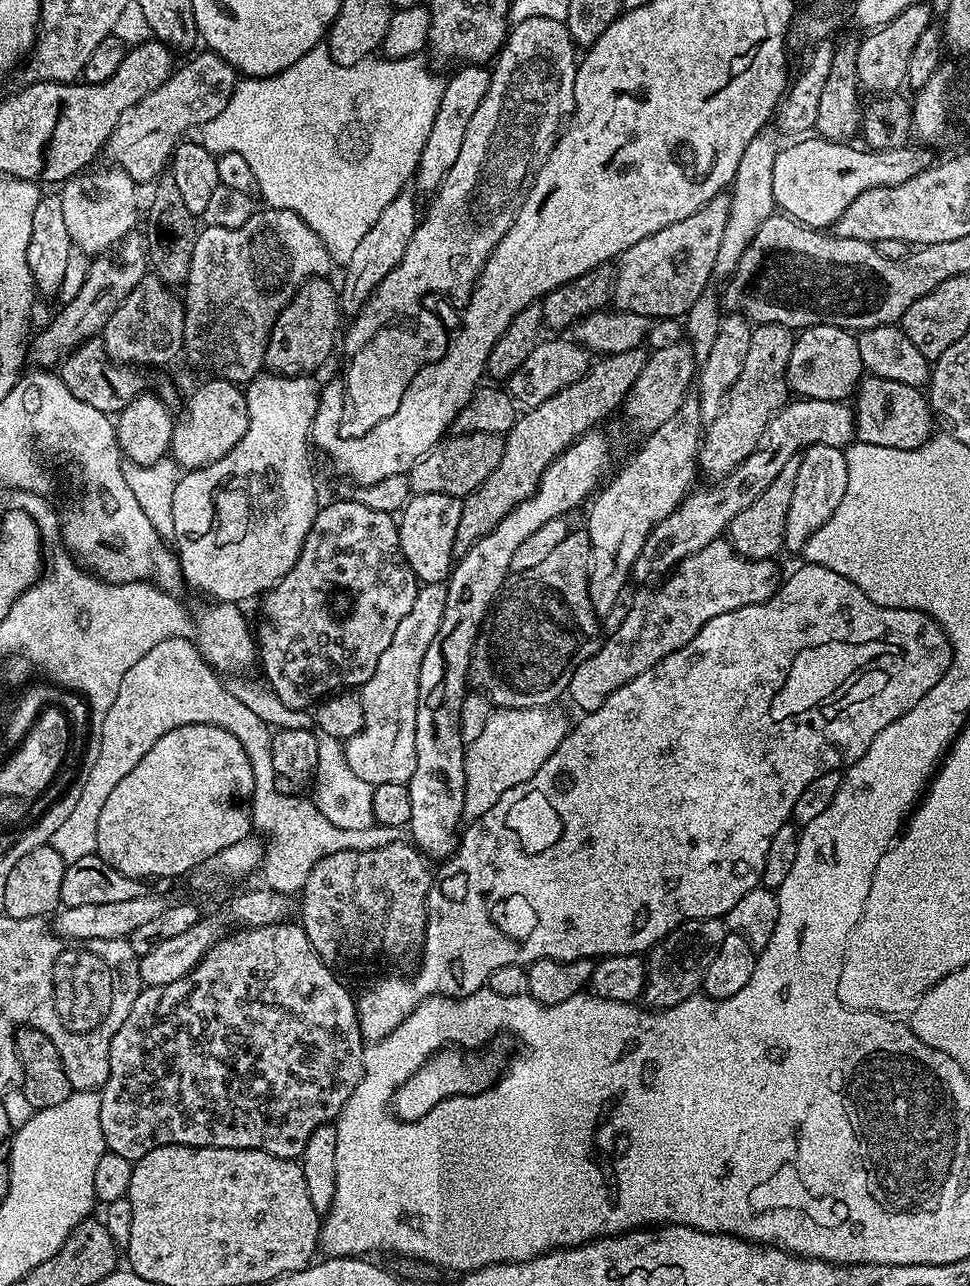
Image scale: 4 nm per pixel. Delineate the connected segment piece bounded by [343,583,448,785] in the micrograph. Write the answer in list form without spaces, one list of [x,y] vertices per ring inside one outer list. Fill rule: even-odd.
[[[447,583],[417,587],[410,614],[398,622],[398,630],[394,630],[390,646],[386,646],[382,658],[378,658],[374,674],[359,689],[364,725],[346,740],[343,747],[350,768],[370,784],[407,784],[414,774],[418,674],[422,670],[422,658],[426,658],[426,646],[430,646],[430,642],[434,642],[434,634],[438,634],[438,622],[442,622],[442,614],[446,610],[447,593]]]

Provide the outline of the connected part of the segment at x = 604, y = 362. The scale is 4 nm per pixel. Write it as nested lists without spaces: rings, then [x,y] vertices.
[[[643,347],[626,350],[622,354],[605,355],[603,358],[597,359],[600,361],[597,364],[595,361],[589,367],[588,373],[582,378],[578,378],[578,382],[558,390],[558,394],[546,398],[546,402],[542,402],[538,406],[527,409],[523,414],[517,415],[512,428],[504,436],[504,449],[502,450],[502,458],[498,461],[498,466],[494,466],[494,470],[490,470],[490,478],[486,478],[486,482],[482,482],[482,486],[478,486],[471,494],[463,497],[462,518],[458,518],[458,532],[454,542],[454,552],[456,554],[462,554],[466,550],[470,550],[470,546],[474,544],[479,536],[486,535],[498,522],[502,522],[502,518],[506,518],[506,514],[510,514],[510,510],[514,510],[516,504],[530,498],[534,494],[546,466],[554,458],[558,458],[558,454],[567,450],[575,440],[580,439],[585,432],[593,431],[599,425],[596,423],[603,416],[608,415],[615,408],[617,411],[623,405],[624,397],[632,389],[638,374],[642,374],[642,370],[648,364],[648,357],[649,353]]]

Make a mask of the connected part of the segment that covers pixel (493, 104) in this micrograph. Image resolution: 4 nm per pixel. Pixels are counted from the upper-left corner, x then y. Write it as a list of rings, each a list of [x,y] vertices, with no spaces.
[[[545,16],[515,21],[508,39],[495,57],[495,64],[496,68],[491,69],[492,81],[486,90],[486,98],[482,98],[478,110],[474,110],[474,118],[470,118],[470,126],[466,126],[462,154],[458,154],[458,162],[450,166],[446,178],[431,197],[432,205],[425,212],[423,209],[406,246],[406,254],[402,254],[402,262],[398,262],[398,266],[390,270],[382,282],[378,282],[368,301],[351,317],[352,325],[343,329],[342,348],[344,344],[346,353],[360,350],[370,342],[370,338],[376,337],[384,325],[391,325],[397,319],[395,316],[407,317],[421,303],[423,296],[432,296],[437,292],[440,296],[453,296],[459,302],[467,301],[480,271],[514,222],[517,208],[524,203],[525,192],[532,187],[538,170],[547,162],[557,136],[571,117],[578,49],[564,21]]]

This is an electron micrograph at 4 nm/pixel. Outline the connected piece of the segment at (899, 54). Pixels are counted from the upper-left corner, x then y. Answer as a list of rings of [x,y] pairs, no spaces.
[[[917,2],[898,18],[886,22],[886,26],[869,31],[868,36],[856,48],[856,64],[854,64],[855,76],[859,87],[864,88],[869,94],[891,93],[899,89],[899,84],[906,81],[906,62],[910,58],[910,53],[914,50],[914,45],[918,43],[918,38],[922,30],[926,30],[928,25],[933,23],[932,8],[924,2]]]

